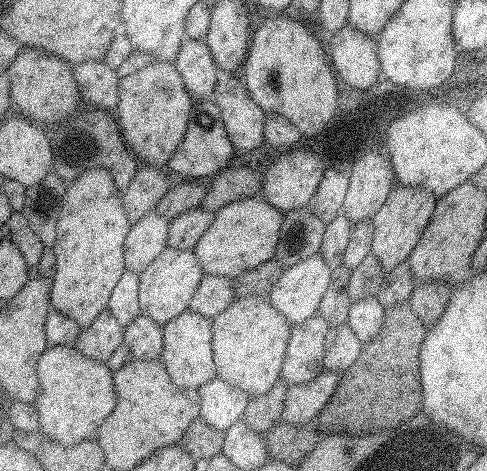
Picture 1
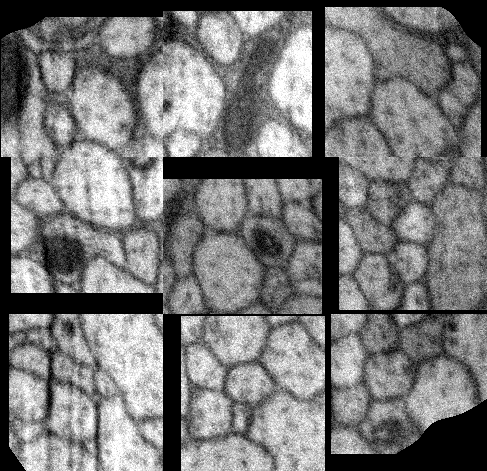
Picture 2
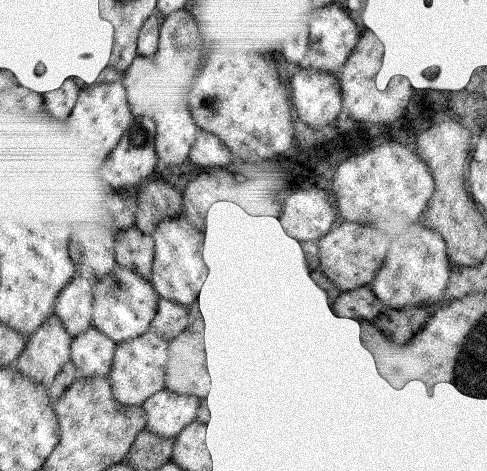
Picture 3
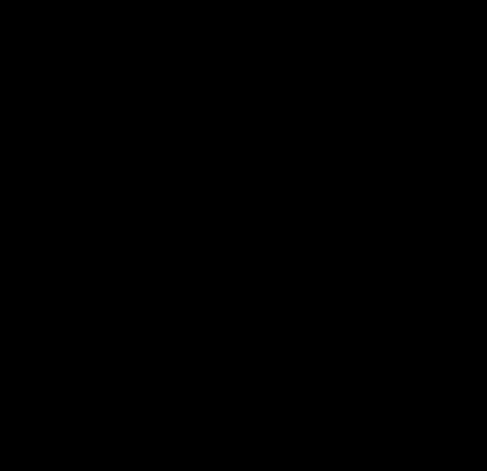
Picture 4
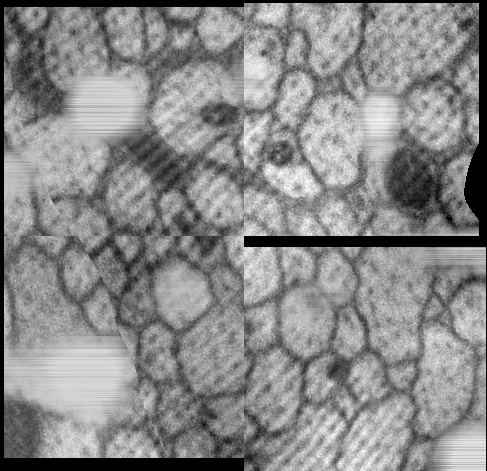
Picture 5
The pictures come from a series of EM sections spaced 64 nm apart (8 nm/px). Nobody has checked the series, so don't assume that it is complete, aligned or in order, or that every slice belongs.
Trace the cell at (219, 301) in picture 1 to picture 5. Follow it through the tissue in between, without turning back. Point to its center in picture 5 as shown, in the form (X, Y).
(259, 325)

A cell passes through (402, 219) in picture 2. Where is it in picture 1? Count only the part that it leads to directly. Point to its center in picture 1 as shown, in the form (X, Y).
(366, 317)

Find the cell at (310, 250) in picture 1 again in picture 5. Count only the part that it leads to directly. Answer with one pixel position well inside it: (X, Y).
(200, 239)

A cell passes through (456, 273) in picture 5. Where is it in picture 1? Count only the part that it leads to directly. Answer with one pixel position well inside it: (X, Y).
(17, 230)

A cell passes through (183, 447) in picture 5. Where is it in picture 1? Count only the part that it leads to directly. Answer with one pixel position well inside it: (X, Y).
(245, 450)

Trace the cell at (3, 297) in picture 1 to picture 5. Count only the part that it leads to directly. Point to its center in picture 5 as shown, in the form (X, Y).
(480, 319)

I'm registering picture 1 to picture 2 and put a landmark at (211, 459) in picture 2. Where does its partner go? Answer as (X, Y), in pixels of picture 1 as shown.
(74, 370)

